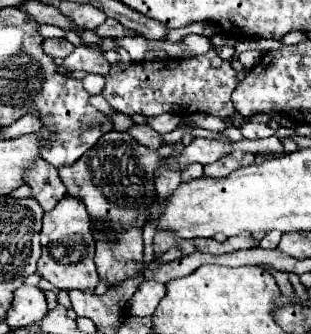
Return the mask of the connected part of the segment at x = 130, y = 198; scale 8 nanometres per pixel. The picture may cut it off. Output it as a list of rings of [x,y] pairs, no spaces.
[[[110,131],[106,133],[78,163],[60,167],[60,179],[68,187],[68,191],[78,197],[88,213],[90,219],[96,219],[96,223],[106,223],[116,233],[116,239],[100,239],[96,243],[96,267],[100,279],[106,283],[106,287],[114,287],[130,277],[134,277],[138,271],[142,271],[144,279],[154,279],[160,283],[166,283],[176,277],[190,275],[200,265],[206,263],[218,263],[218,257],[208,253],[192,253],[186,257],[180,257],[172,261],[172,265],[146,265],[144,263],[144,243],[142,243],[142,227],[146,223],[148,209],[154,201],[154,169],[164,165],[162,159],[150,151],[148,147],[136,143],[128,133],[122,131]]]

